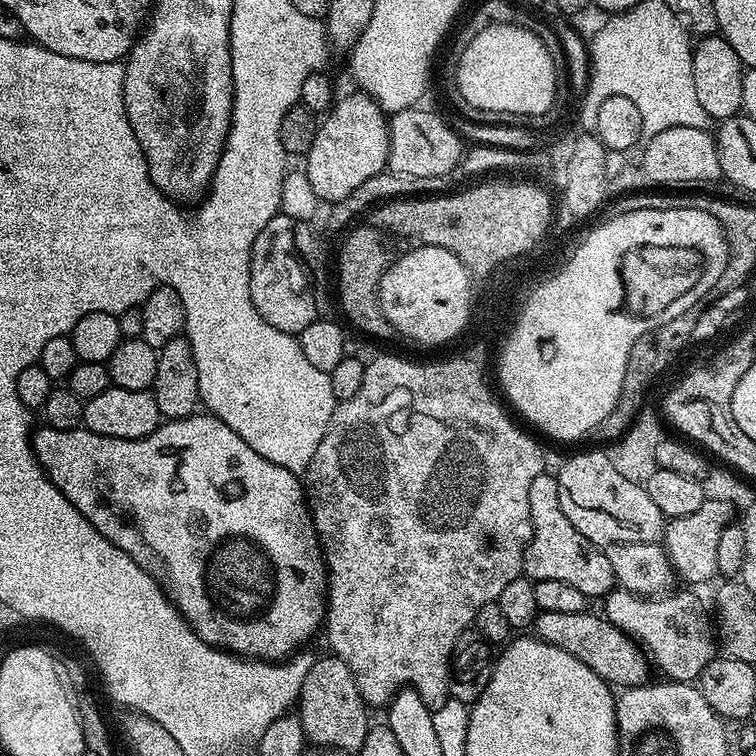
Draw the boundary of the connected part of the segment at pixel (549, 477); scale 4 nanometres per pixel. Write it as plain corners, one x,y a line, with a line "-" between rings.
551,471
540,472
538,478
534,478
534,483
530,485
530,522
532,537
528,539
528,548
524,551
523,570
523,575
529,580
535,582
551,578
558,582
566,582
570,586
575,586
577,590
582,590
582,594
589,598
595,596
604,598
617,587
614,566
610,566
610,558
606,558
606,554
602,554
598,546
594,546
586,537
578,534
574,522
570,522
570,518
566,518
562,511
562,502
558,498
558,482

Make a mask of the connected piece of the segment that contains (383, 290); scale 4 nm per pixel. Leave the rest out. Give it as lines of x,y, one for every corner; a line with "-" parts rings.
412,246
405,256
389,263
380,283
380,308
393,329
409,336
416,344
444,344
464,332
464,313
473,308
474,289
464,263
453,252
438,246

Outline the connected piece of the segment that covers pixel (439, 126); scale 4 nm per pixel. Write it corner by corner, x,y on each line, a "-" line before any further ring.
413,106
401,112
391,113
388,122
388,166
387,171
394,174
410,174
414,178
434,178
452,176
461,167
461,159
466,151
460,145
460,136
440,116
427,112
424,106

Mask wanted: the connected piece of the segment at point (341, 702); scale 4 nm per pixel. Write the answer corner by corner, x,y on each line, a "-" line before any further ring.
325,654
324,657
317,657
313,661
302,684
296,708
302,722
305,739
315,747
331,748
337,753
352,752
352,754
356,754
359,753
362,742
366,742
366,734
370,727
370,721
368,721
370,708
369,705
364,703
362,694
354,682
354,674
350,670
350,666
346,666
346,662
342,662
342,658

